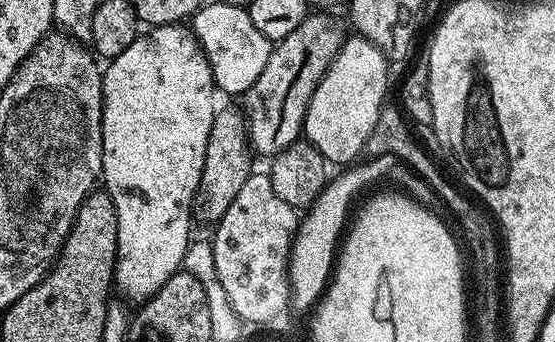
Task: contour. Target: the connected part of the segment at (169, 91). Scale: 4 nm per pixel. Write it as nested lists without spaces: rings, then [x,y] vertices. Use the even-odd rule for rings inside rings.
[[[176,24],[174,26],[156,26],[140,33],[138,38],[121,52],[121,56],[110,59],[102,71],[103,78],[103,171],[101,175],[102,185],[108,194],[111,195],[113,204],[117,208],[117,244],[119,253],[117,255],[117,265],[114,277],[123,285],[124,290],[131,298],[146,300],[152,298],[169,280],[171,274],[176,273],[183,263],[183,258],[189,249],[189,239],[191,234],[191,222],[193,223],[193,203],[195,201],[195,191],[199,189],[199,181],[203,175],[203,165],[207,155],[207,141],[211,125],[217,113],[215,106],[215,94],[217,87],[211,78],[211,69],[207,64],[207,58],[196,42],[192,31],[186,25]]]

